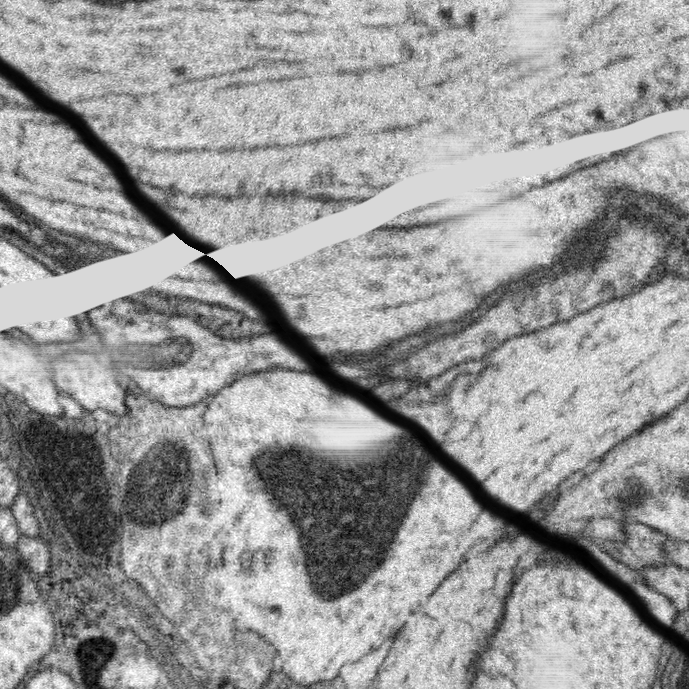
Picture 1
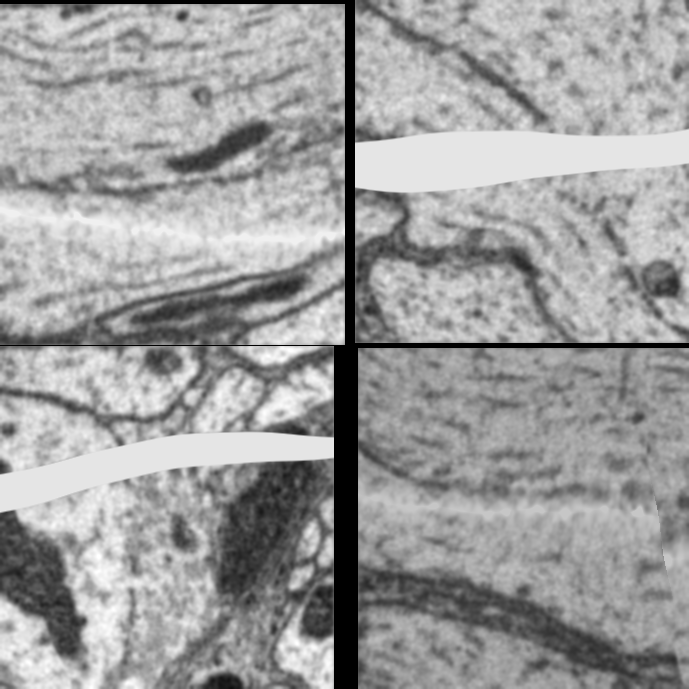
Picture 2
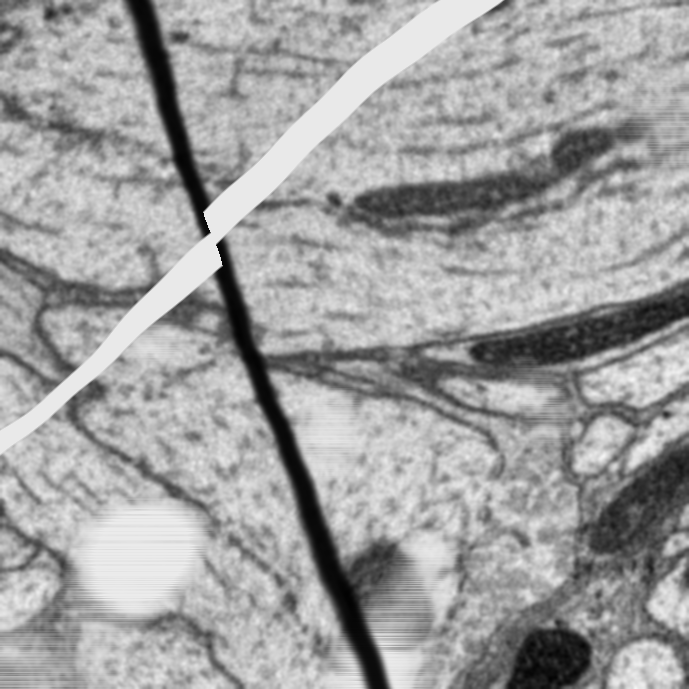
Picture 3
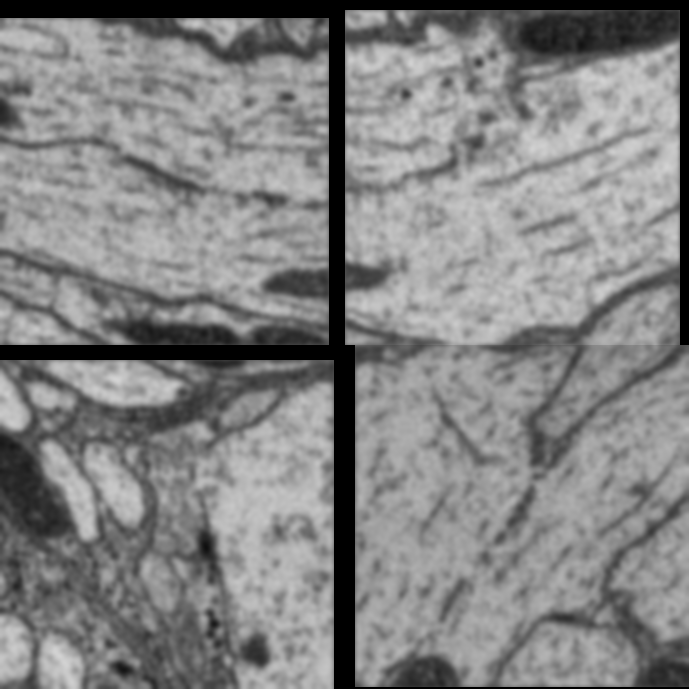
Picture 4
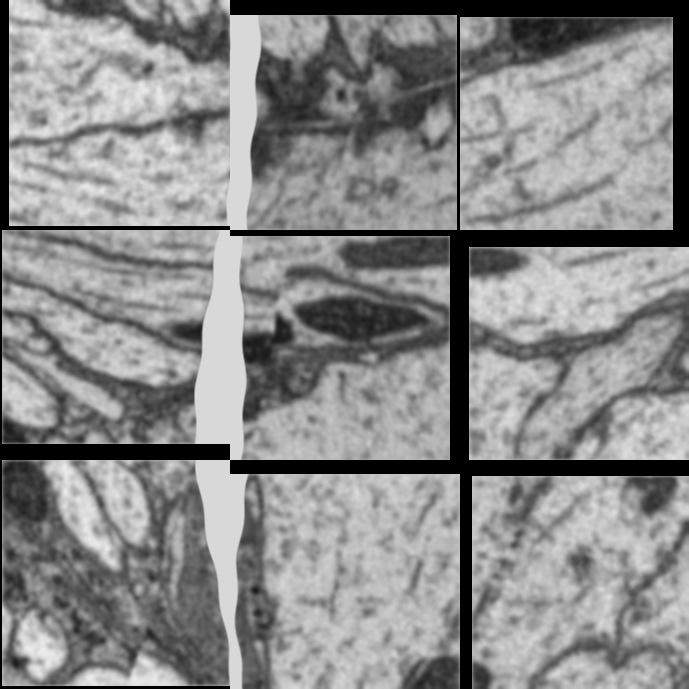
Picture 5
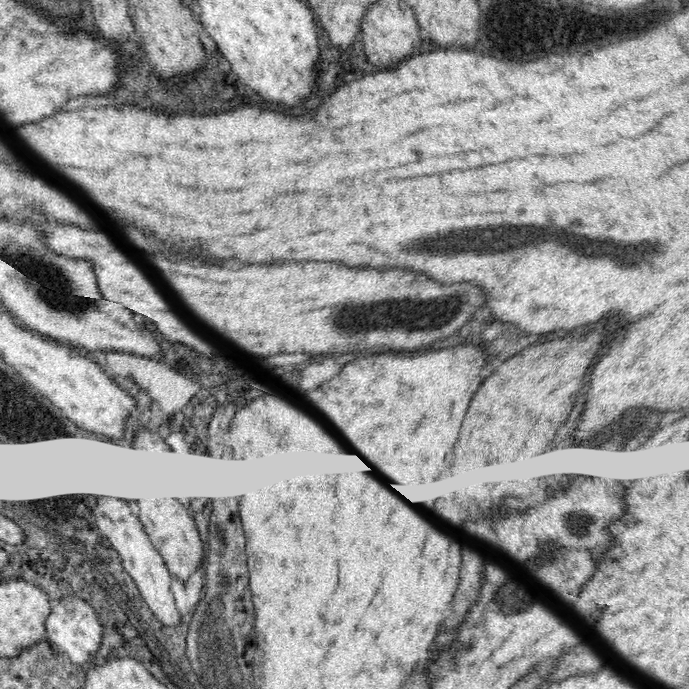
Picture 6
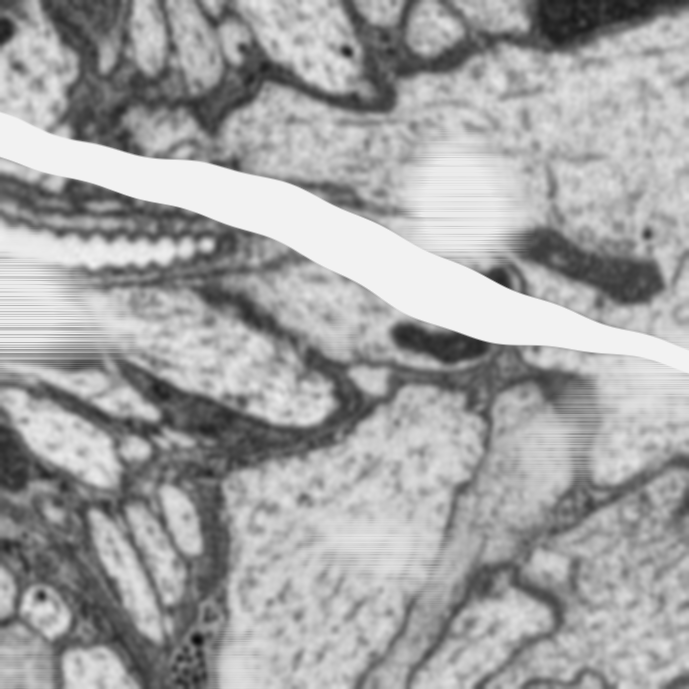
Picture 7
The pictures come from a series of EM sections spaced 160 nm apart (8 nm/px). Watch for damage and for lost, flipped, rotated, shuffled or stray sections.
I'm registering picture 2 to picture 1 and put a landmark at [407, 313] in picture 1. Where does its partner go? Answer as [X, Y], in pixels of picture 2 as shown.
[628, 604]

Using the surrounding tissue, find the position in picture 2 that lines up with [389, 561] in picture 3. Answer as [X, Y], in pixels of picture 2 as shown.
[53, 591]

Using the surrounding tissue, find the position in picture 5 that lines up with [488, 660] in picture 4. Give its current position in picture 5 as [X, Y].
[520, 669]

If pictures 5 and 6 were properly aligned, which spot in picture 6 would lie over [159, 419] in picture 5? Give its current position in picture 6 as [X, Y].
[207, 398]

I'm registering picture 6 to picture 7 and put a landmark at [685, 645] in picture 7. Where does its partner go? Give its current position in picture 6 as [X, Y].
[680, 671]

